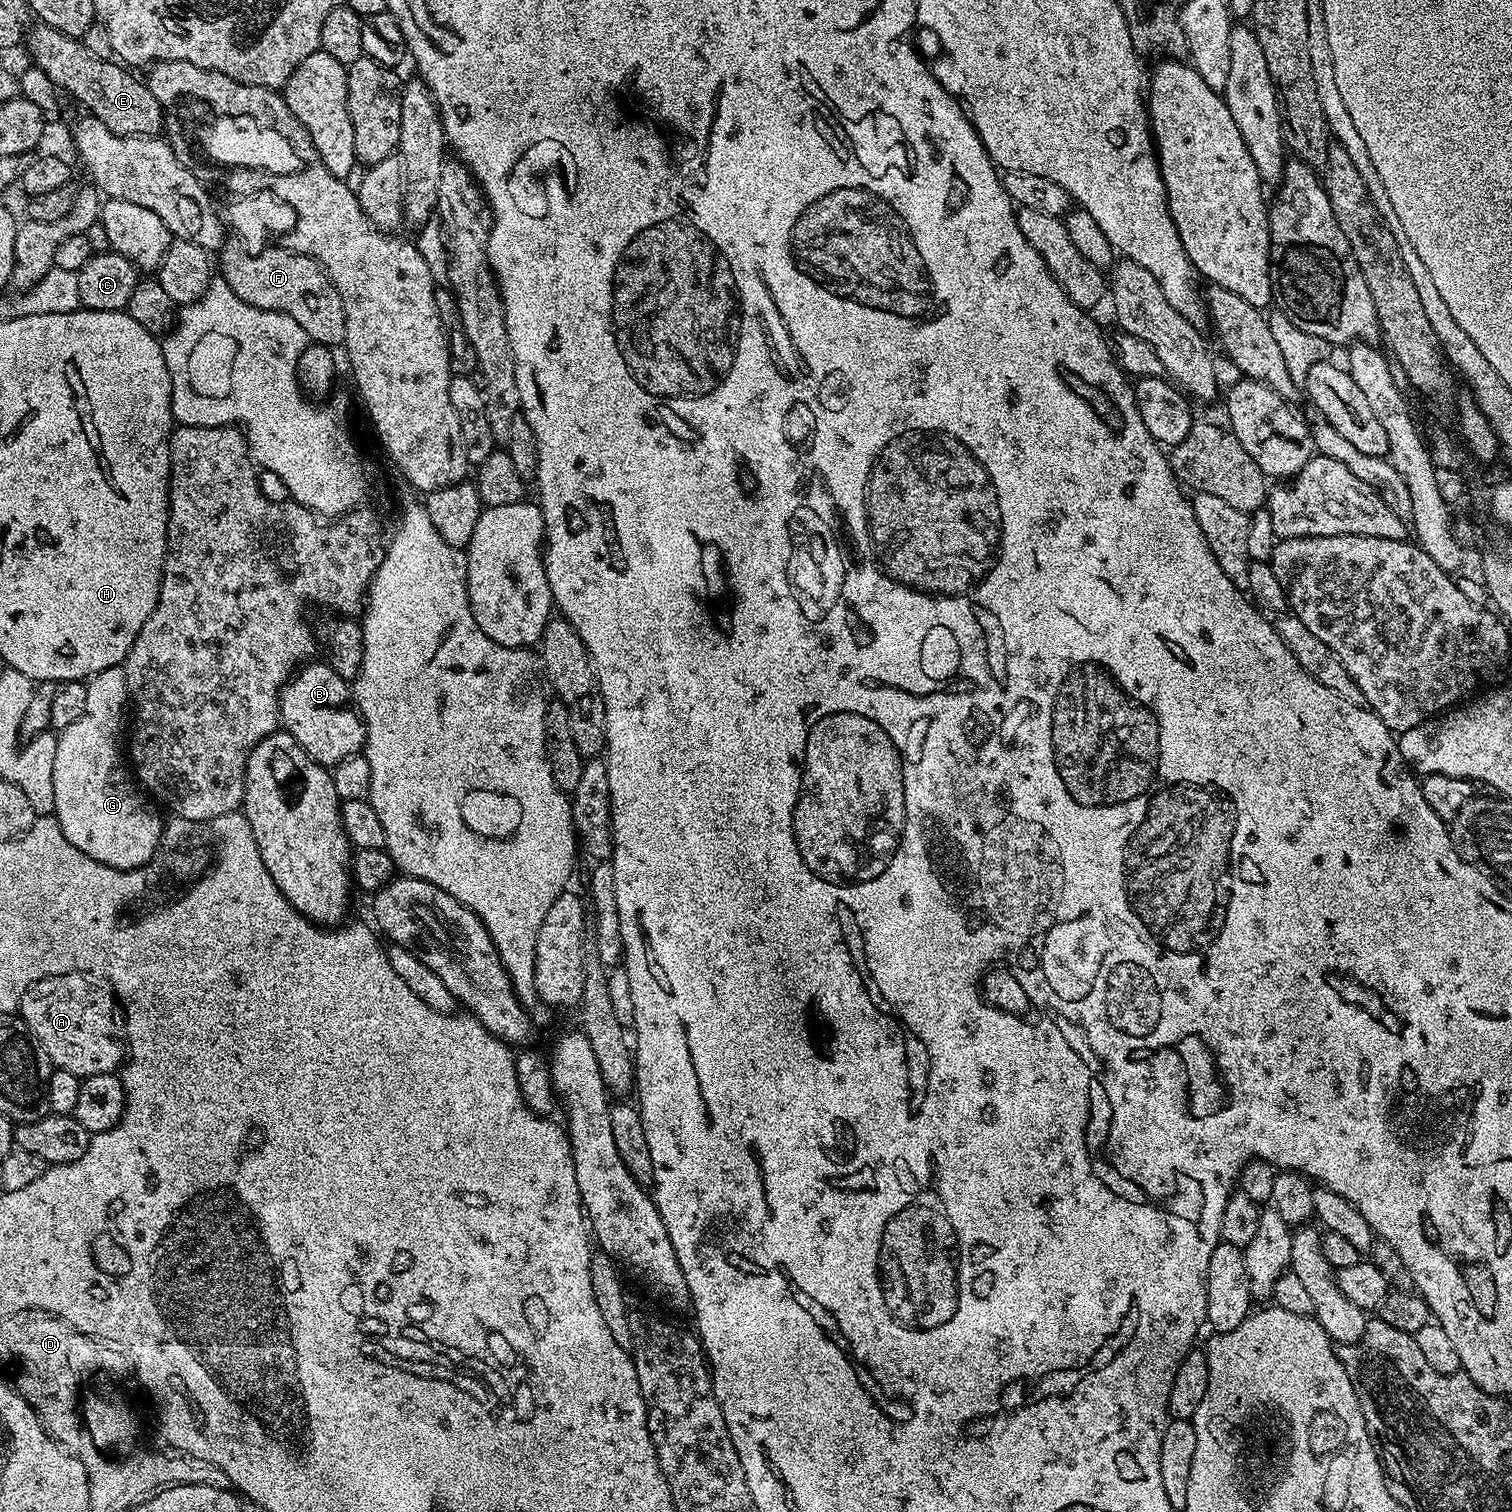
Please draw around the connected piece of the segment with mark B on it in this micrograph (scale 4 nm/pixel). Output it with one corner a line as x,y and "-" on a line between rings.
328,662
316,663
303,665
280,691
280,722
311,760
335,766
363,749
368,731
352,699
349,681
336,674

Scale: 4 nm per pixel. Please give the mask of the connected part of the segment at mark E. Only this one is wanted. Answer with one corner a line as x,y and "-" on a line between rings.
36,22
27,29
26,45
28,52
32,55
31,63
35,67
46,72
46,77
56,85
57,89
69,92
76,100
85,104
87,111
97,116
114,134
119,136
156,136
164,127
166,119
165,109
154,98
154,94
148,88
143,79
131,76
129,69
123,63
112,58
105,58
94,54
94,50
88,50
83,39
75,36
67,36
50,26

